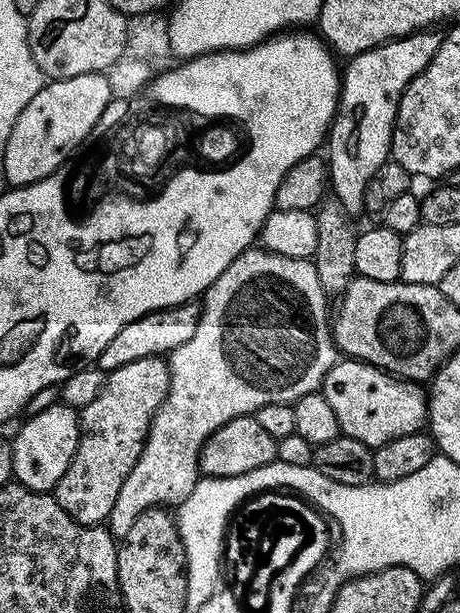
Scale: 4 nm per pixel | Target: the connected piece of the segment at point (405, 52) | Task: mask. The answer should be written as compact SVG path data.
M419 31L409 37L395 37L382 45L356 54L345 62L340 73L338 108L328 130L328 185L333 200L339 201L344 211L360 214L366 207L368 183L380 171L384 162L391 160L390 144L394 134L394 119L398 114L398 100L408 83L432 63L443 43L434 31Z

